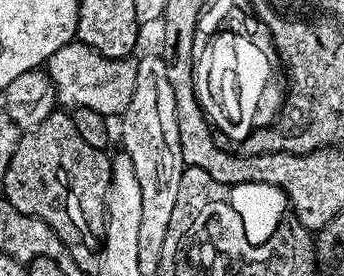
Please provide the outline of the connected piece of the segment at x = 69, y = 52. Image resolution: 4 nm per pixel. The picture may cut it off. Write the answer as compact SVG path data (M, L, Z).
M79 41L62 45L58 53L48 58L46 70L56 90L56 101L61 108L85 107L102 113L105 117L123 116L134 97L134 85L138 81L137 60L102 57L94 49Z

